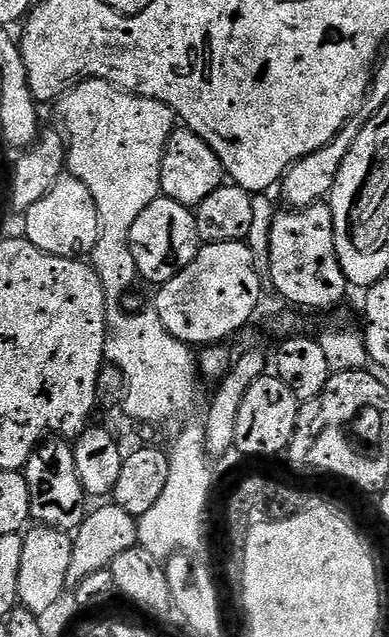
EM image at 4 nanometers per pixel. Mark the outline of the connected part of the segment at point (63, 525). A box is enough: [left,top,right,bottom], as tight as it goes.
[23,437,87,532]

